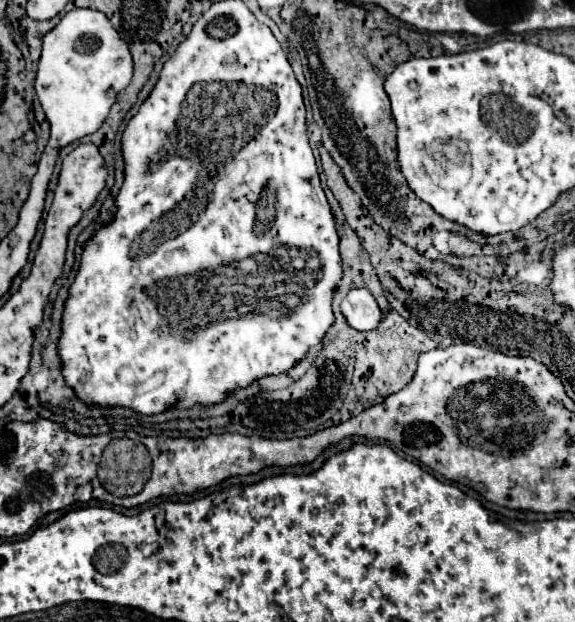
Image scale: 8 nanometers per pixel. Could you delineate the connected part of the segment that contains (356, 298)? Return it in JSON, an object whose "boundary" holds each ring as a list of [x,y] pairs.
{"boundary":[[[350,289],[340,301],[340,309],[348,325],[358,331],[372,331],[382,319],[380,307],[368,289]]]}

